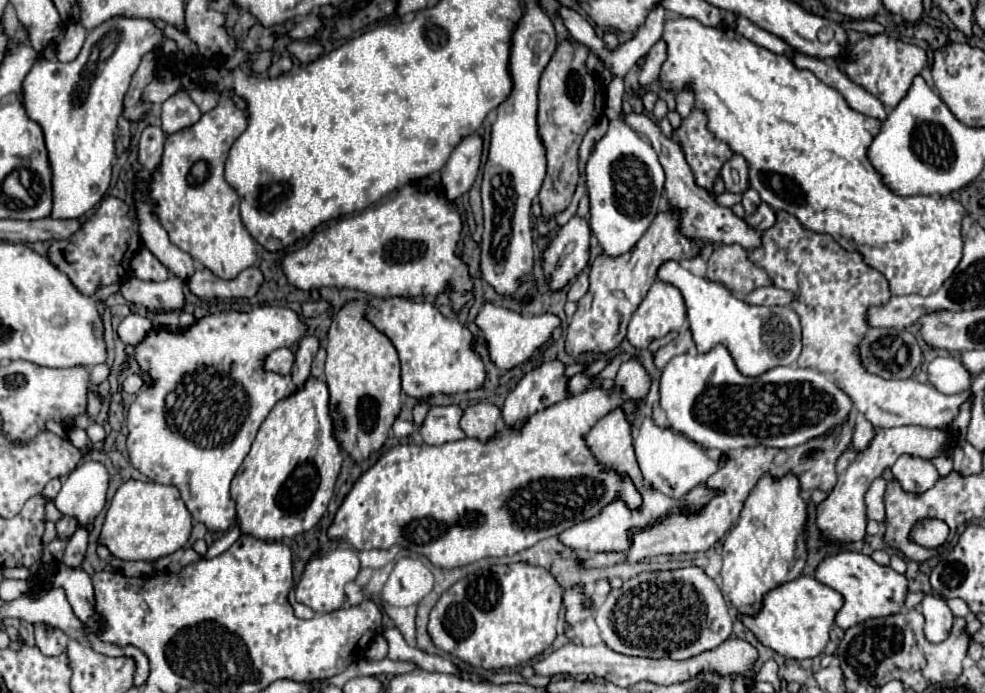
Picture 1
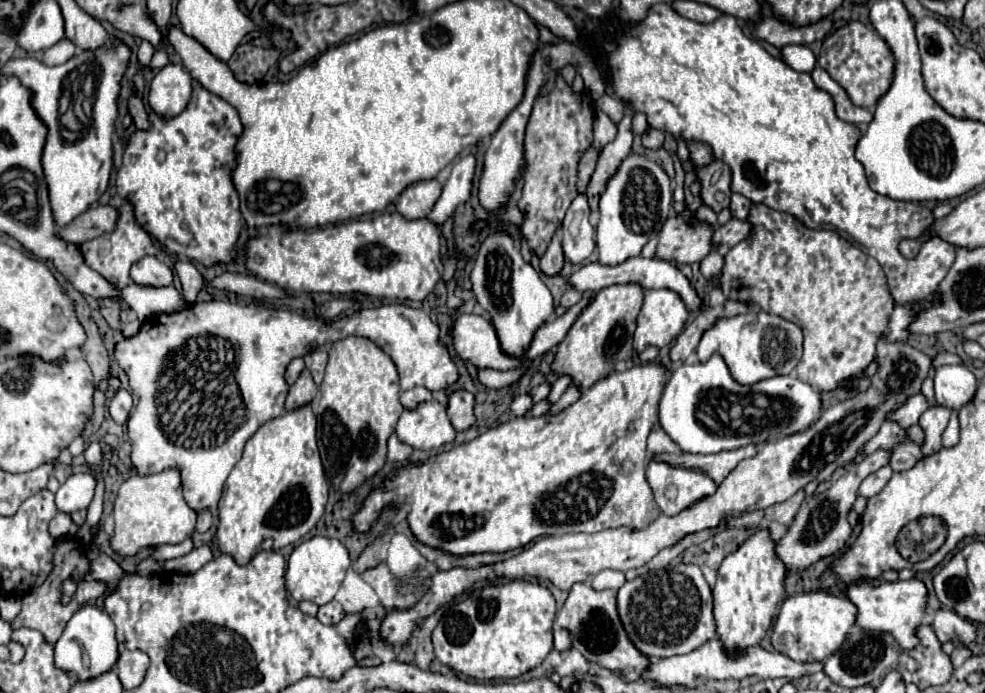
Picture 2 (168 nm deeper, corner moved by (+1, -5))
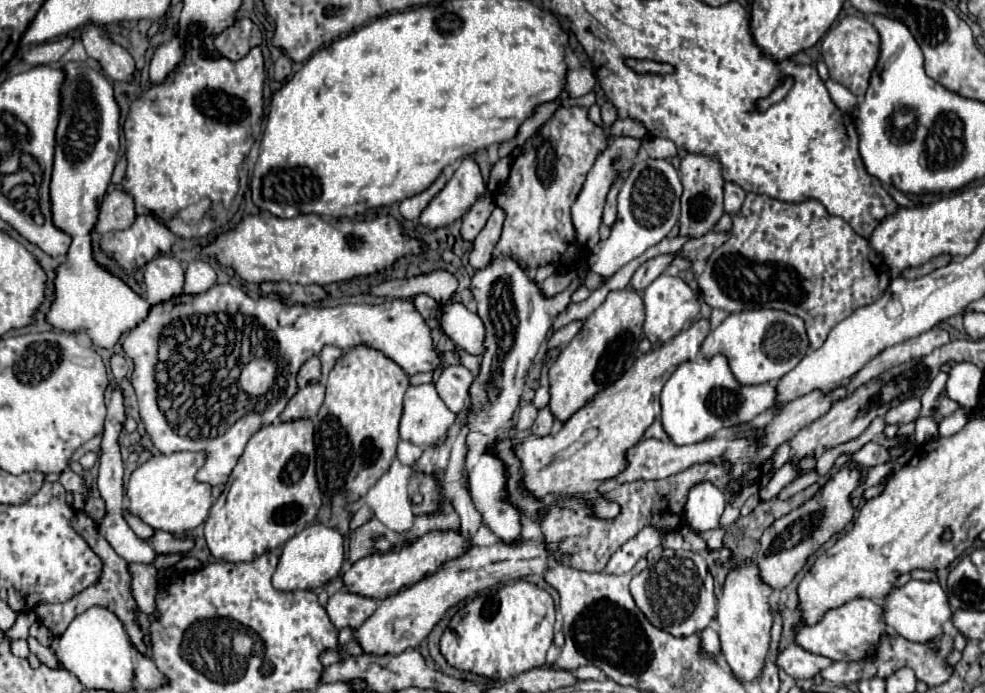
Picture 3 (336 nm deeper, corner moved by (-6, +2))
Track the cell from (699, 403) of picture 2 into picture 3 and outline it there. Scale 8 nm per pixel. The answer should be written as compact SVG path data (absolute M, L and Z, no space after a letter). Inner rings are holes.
M723 354L703 362L683 362L667 380L661 392L661 422L671 442L685 446L703 442L719 428L753 420L757 414L771 410L775 404L775 382L759 386L743 386L735 380Z

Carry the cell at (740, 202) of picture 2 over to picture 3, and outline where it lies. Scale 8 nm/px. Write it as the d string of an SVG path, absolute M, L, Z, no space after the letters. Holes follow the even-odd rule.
M725 182L723 186L723 206L725 206L725 212L727 214L735 214L739 212L739 208L743 206L743 200L745 200L745 190L733 182Z

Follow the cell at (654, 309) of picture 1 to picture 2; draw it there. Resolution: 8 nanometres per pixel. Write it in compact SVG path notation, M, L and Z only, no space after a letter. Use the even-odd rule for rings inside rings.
M650 289L644 293L644 305L634 333L634 351L642 353L648 345L664 347L672 343L688 319L688 309L680 295L670 289Z

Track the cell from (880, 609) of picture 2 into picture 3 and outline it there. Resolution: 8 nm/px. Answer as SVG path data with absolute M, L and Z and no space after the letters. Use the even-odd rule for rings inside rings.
M911 580L909 584L893 590L885 602L885 622L899 636L911 642L929 642L943 634L943 624L951 620L953 612L949 608L949 600L945 590L937 582L921 582Z

